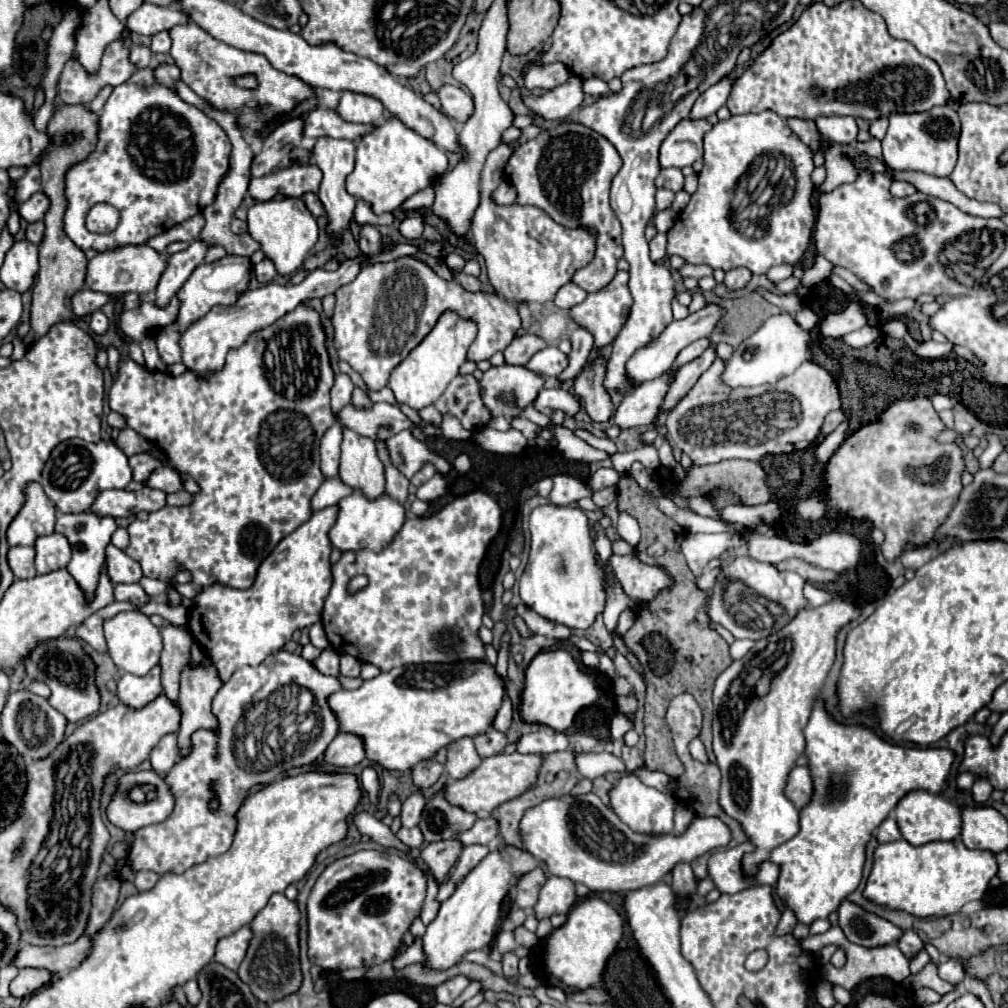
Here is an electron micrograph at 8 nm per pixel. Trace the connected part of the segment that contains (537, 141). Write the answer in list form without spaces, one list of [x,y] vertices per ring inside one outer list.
[[[564,122],[556,128],[542,130],[534,140],[522,144],[504,168],[504,176],[508,174],[508,180],[518,190],[518,204],[544,208],[558,224],[568,228],[594,226],[598,230],[596,256],[592,264],[580,268],[572,278],[588,294],[600,292],[612,282],[618,272],[616,264],[624,256],[620,222],[610,208],[608,198],[612,176],[620,170],[620,164],[620,154],[604,136],[584,124]]]

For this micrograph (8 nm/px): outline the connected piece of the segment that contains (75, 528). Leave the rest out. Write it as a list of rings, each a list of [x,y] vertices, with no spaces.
[[[60,514],[56,518],[56,528],[54,532],[64,534],[66,540],[70,542],[72,548],[72,560],[68,564],[68,574],[76,580],[76,584],[80,586],[80,590],[86,596],[86,602],[94,600],[94,592],[100,580],[100,572],[104,566],[104,548],[110,544],[110,538],[116,530],[116,522],[106,516],[106,518],[98,518],[98,516],[88,516],[88,514]]]

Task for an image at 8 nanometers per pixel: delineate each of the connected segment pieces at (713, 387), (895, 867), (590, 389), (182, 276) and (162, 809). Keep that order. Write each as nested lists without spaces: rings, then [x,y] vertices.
[[[716,358],[666,418],[670,438],[694,466],[732,458],[762,460],[766,454],[804,450],[820,434],[828,412],[840,410],[834,378],[814,362],[804,362],[792,376],[760,388],[724,388],[720,384],[722,370],[724,362]]]
[[[960,838],[952,842],[930,842],[924,846],[910,846],[906,840],[896,840],[888,844],[878,844],[874,850],[872,872],[866,880],[862,896],[872,904],[884,906],[888,910],[906,912],[914,918],[932,918],[948,916],[960,910],[970,900],[980,900],[988,890],[988,882],[996,876],[996,854],[988,850],[970,850],[962,844]]]
[[[598,358],[590,368],[584,368],[574,380],[574,392],[584,400],[586,410],[592,420],[608,422],[612,416],[612,402],[602,386],[604,380],[604,362]]]
[[[194,240],[188,246],[188,250],[172,254],[168,258],[168,266],[156,288],[154,304],[158,308],[164,308],[172,300],[172,296],[176,296],[176,292],[182,288],[182,284],[188,280],[188,276],[194,272],[194,268],[204,262],[206,250],[208,250],[208,246],[204,242]]]
[[[142,770],[142,772],[128,772],[120,778],[120,786],[106,810],[108,820],[122,828],[124,832],[136,832],[144,826],[150,824],[160,824],[164,822],[174,810],[174,796],[168,788],[168,784],[156,776],[152,770]]]

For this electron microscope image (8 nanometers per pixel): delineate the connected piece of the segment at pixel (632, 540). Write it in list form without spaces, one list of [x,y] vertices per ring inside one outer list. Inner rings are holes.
[[[622,512],[616,528],[618,528],[618,536],[624,542],[628,542],[632,548],[636,548],[636,544],[640,542],[640,526],[636,524],[636,520],[632,516],[628,516],[626,512]]]

